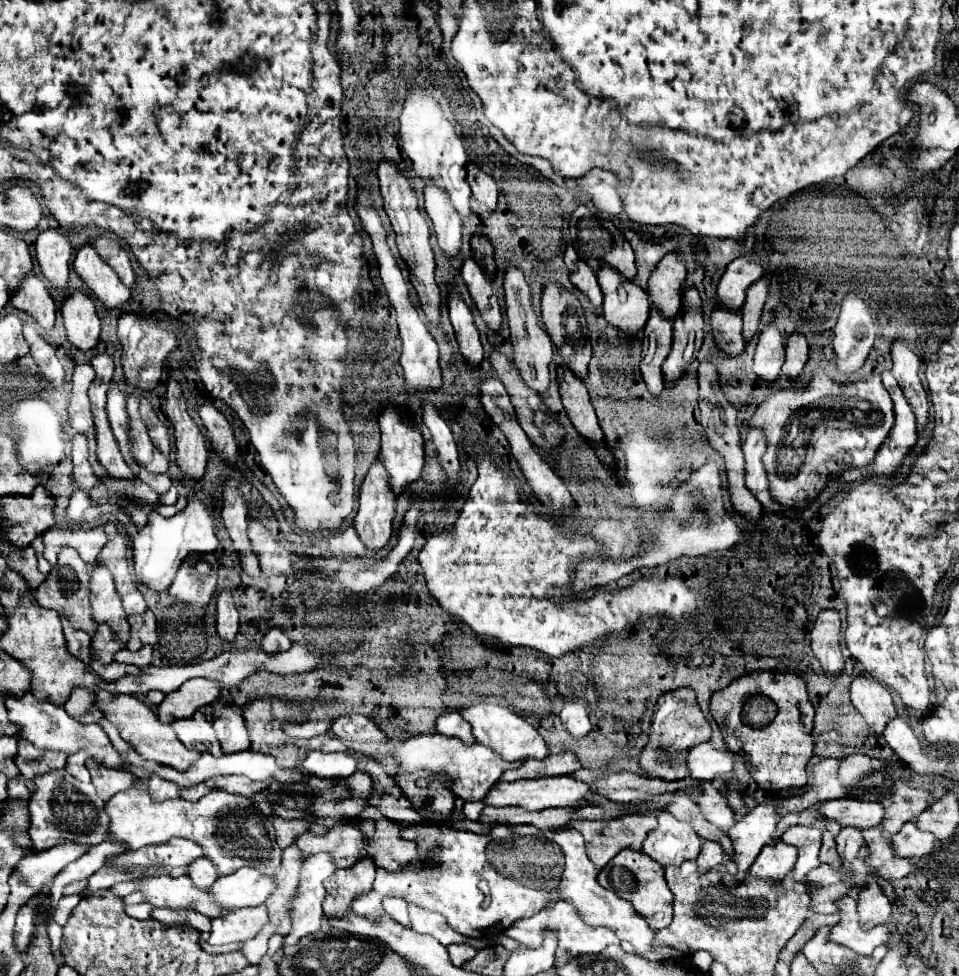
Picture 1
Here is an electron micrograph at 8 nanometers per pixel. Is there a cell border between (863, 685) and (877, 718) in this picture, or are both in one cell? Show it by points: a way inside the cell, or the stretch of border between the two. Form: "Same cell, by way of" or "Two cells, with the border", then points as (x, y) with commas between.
Same cell, by way of (872, 702)

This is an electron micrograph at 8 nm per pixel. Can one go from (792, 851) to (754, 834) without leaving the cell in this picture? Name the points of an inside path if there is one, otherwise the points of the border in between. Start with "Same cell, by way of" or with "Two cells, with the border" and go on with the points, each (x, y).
Two cells, with the border (749, 875), (750, 866), (752, 866), (753, 861), (757, 858), (760, 850), (766, 844), (774, 843), (777, 839)

